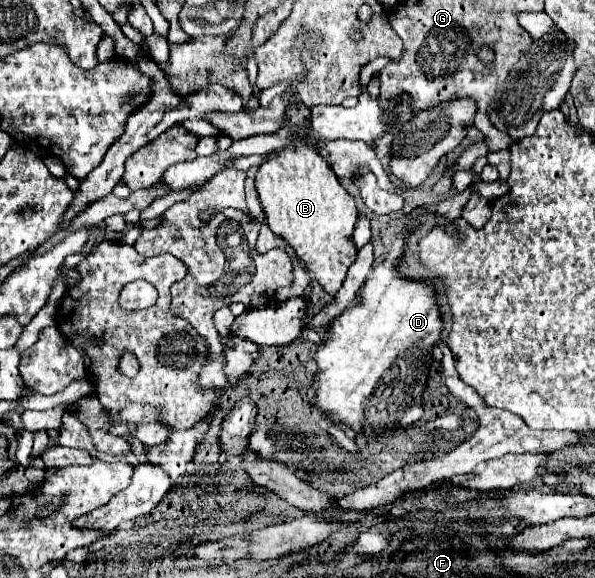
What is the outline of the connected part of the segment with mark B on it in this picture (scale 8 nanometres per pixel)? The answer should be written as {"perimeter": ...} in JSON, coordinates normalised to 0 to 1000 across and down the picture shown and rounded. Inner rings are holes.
{"perimeter":[[[496,237],[489,247],[445,268],[429,306],[432,334],[455,400],[472,407],[546,503],[563,510],[600,441],[590,417],[603,375],[597,344],[573,324],[553,279],[536,268],[529,244]]]}

